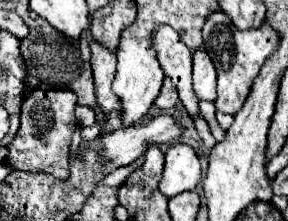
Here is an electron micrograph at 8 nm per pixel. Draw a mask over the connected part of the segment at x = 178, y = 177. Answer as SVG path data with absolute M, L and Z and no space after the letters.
M175 142L165 152L165 170L159 182L159 192L167 198L193 190L201 178L199 158L189 144Z

